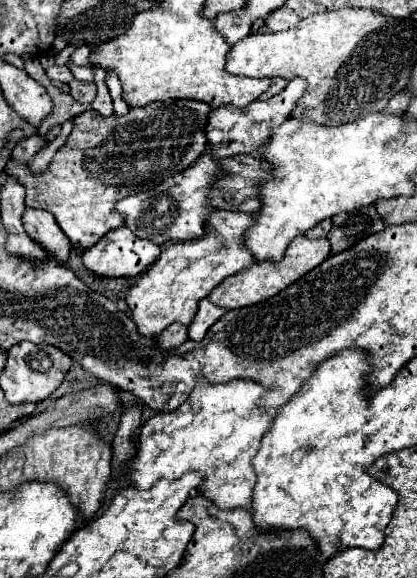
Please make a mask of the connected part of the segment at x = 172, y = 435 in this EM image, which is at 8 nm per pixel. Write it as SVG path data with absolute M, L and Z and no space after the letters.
M245 379L223 385L199 385L173 413L157 413L141 427L137 453L125 473L127 485L151 489L157 479L179 479L189 471L203 475L197 493L219 509L249 507L257 475L251 467L263 433L273 421L273 411L261 411L255 401L263 389Z

